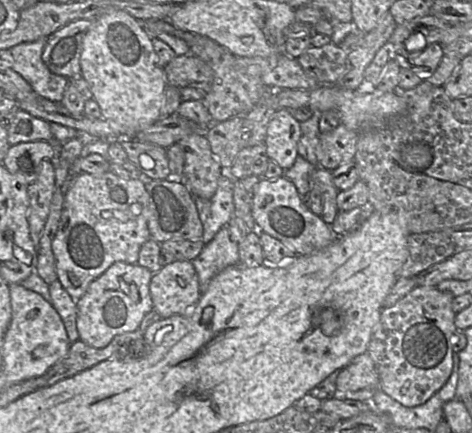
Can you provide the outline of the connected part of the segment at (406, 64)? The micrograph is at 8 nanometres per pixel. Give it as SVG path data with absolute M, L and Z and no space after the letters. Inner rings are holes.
M402 43L402 48L407 51L405 57L390 51L389 59L393 56L400 68L410 68L423 79L436 70L444 55L443 49L438 43L430 43L422 49L411 52L406 49L406 43Z

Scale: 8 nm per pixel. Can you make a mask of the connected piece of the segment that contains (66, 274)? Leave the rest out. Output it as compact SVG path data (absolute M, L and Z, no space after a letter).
M111 171L102 174L80 173L71 180L51 246L58 281L72 299L79 300L90 283L112 264L120 261L138 263L140 249L150 239L148 219L146 181L124 179Z

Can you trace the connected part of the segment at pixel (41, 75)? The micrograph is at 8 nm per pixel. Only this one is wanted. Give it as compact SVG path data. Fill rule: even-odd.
M47 38L25 42L10 48L14 58L12 70L21 75L40 96L60 102L69 80L53 74L42 60L42 52Z

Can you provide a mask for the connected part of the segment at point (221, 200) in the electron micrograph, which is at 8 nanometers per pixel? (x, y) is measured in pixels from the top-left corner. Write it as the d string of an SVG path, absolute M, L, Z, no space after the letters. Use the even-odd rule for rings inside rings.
M223 171L212 198L194 197L203 224L202 241L205 244L212 241L221 228L228 227L234 215L233 189L234 180L229 177L228 172Z

